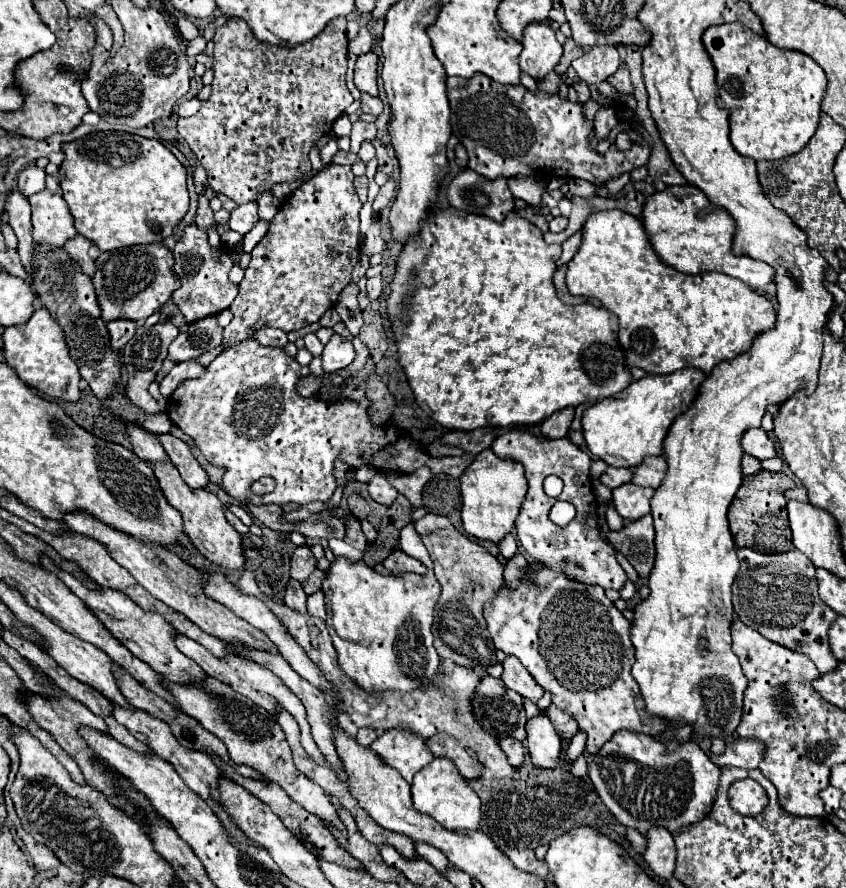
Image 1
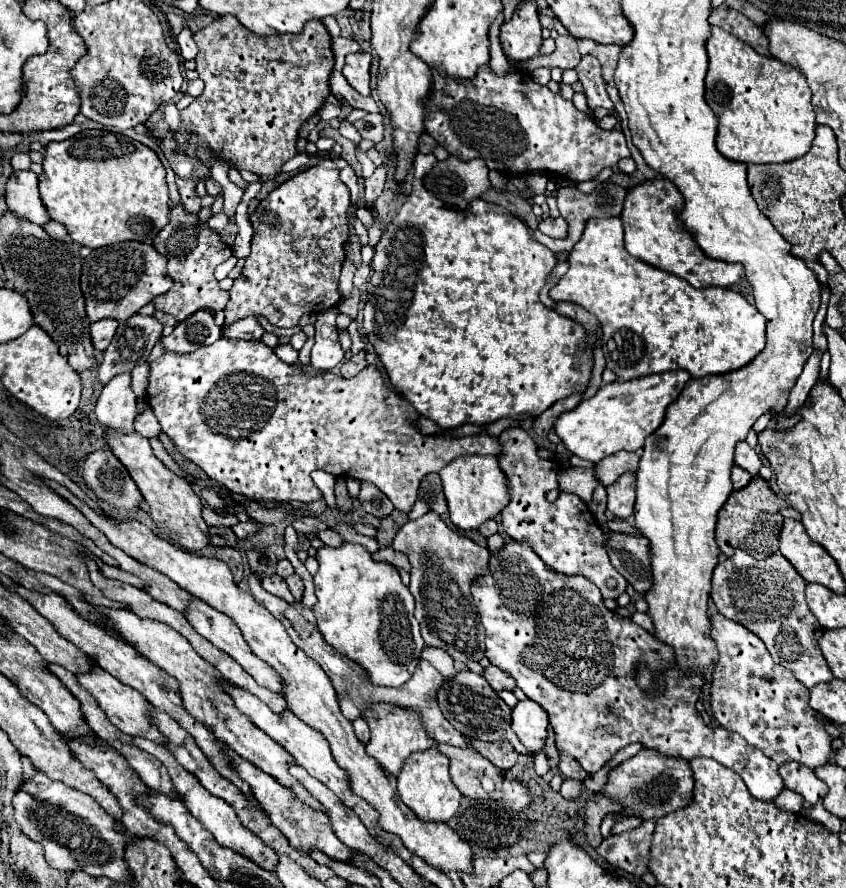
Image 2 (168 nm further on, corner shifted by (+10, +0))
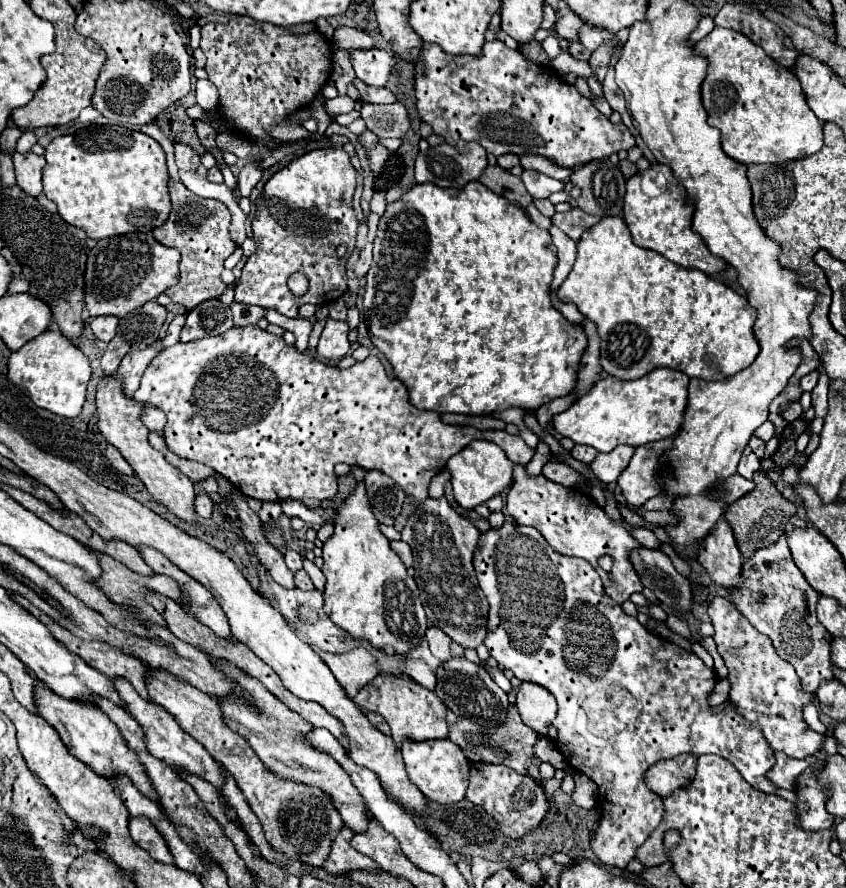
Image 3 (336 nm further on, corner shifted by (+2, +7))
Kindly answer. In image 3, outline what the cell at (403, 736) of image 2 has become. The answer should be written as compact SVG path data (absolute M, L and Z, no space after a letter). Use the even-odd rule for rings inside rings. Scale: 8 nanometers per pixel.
M376 675L366 687L362 687L358 691L358 695L352 701L362 711L372 711L386 719L386 723L392 729L392 739L396 743L396 749L400 749L406 739L428 741L428 739L446 739L448 737L448 725L444 721L446 705L432 691L428 691L426 687L422 687L420 683L416 683L408 677Z

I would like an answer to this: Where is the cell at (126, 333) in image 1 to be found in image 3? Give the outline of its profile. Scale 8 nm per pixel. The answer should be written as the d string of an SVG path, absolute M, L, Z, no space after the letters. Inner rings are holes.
M96 317L96 319L92 319L90 327L92 327L92 333L96 335L98 341L108 343L114 339L114 333L118 327L118 317Z

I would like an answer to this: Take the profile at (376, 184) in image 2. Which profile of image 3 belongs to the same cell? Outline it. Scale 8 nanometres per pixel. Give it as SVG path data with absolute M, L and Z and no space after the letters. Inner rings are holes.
M378 145L376 149L372 149L370 151L370 169L376 175L382 173L382 169L384 169L384 165L389 158L389 151L386 151L386 147L382 147L382 145Z

